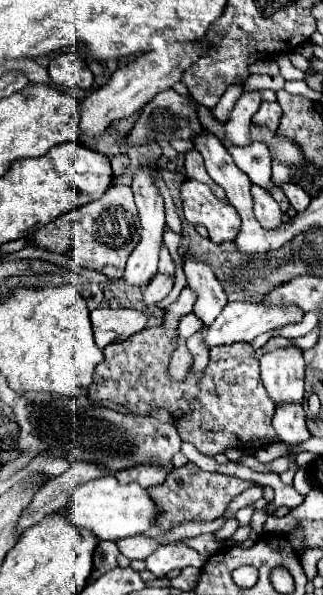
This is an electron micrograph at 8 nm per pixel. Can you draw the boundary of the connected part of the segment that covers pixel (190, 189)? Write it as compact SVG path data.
M187 179L181 185L185 219L191 225L205 225L213 243L233 241L239 233L239 215L233 205L215 197L207 183Z

